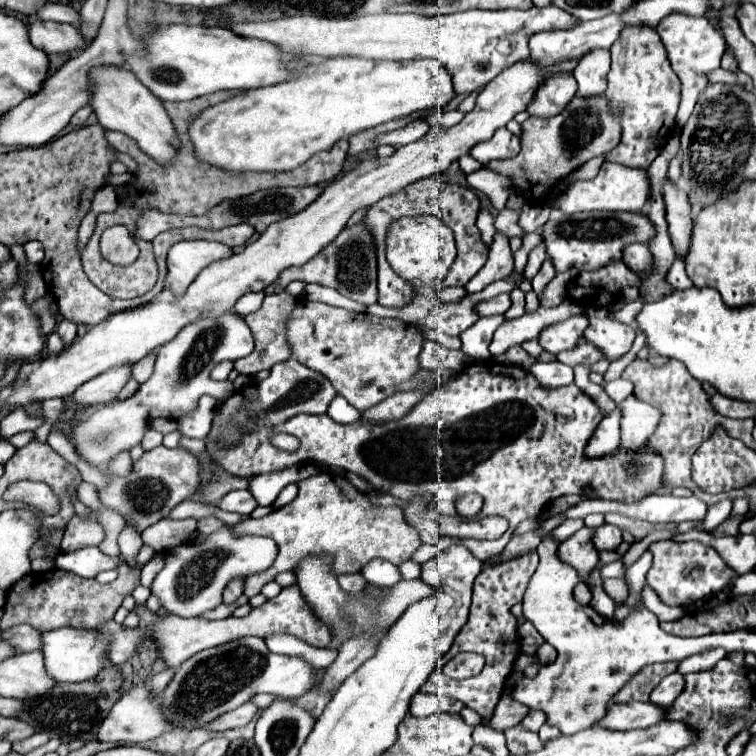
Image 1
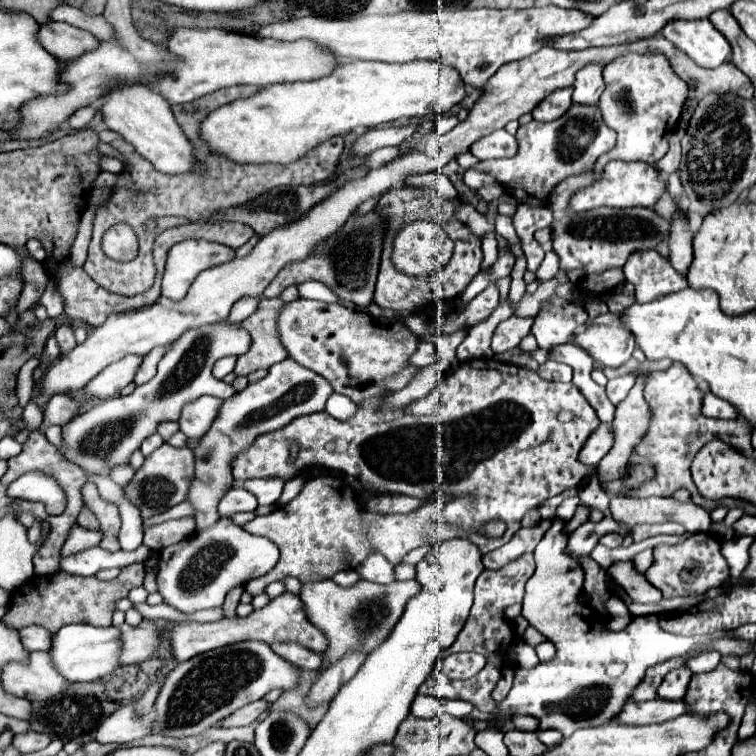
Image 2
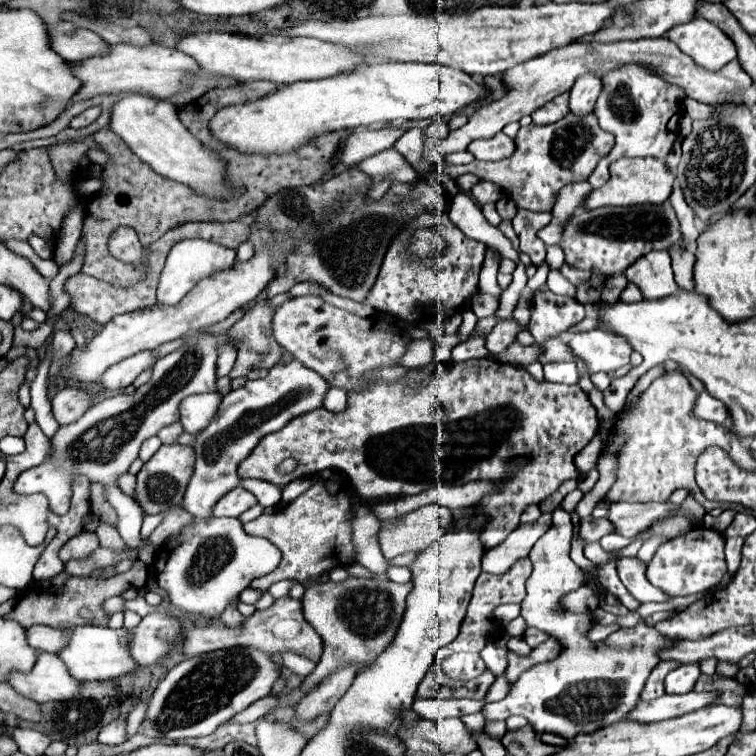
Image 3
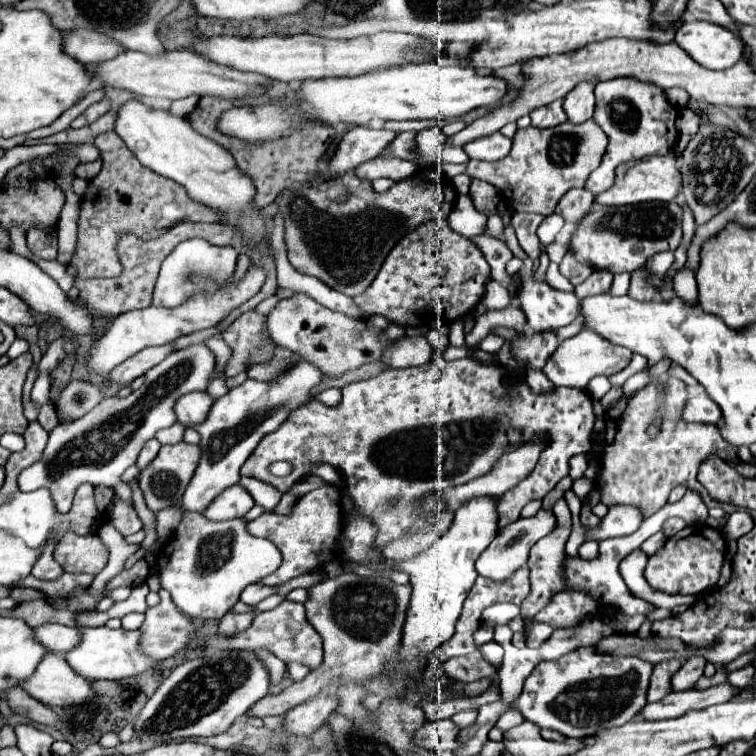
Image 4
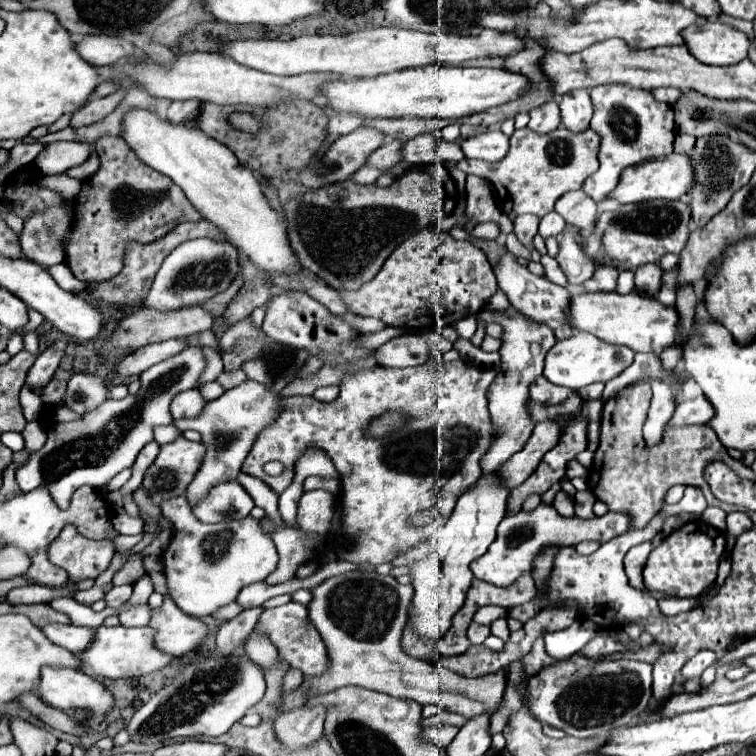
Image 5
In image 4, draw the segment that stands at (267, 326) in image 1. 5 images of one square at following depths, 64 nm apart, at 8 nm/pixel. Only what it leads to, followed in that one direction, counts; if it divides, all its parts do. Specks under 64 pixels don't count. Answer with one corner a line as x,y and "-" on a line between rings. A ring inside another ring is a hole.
254,310
242,314
236,322
232,322
224,330
222,338
232,348
232,356
224,372
226,376
236,376
250,364
268,362
268,358
272,358
274,342
268,338
264,316
256,314

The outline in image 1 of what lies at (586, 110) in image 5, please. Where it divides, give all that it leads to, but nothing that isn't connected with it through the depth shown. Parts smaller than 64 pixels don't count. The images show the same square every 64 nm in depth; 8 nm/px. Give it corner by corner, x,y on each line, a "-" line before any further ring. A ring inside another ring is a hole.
590,50
580,58
580,66
574,70
574,78
578,82
576,96
588,98
598,96
606,90
606,74
610,66
608,50

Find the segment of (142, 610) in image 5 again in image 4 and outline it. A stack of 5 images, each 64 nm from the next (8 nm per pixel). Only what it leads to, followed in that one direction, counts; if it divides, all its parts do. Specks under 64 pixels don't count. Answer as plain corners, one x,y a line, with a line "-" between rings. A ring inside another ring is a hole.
132,612
132,614
126,614
126,616
122,618
122,628
128,628
128,630
132,630
132,628
140,628
142,622
144,622
144,614

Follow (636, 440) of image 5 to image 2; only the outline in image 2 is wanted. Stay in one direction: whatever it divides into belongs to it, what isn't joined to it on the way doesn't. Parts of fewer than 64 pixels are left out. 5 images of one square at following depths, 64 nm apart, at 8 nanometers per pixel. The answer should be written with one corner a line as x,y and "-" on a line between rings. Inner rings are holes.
674,362
664,372
650,372
648,386
644,390
644,400
648,402
652,410
650,426
640,440
640,444
630,454
630,466
650,464
654,468
654,478
642,482
638,488
630,488
628,494
634,498
646,498
646,496
672,496
678,488
686,488
692,494
692,500
706,510
712,510
714,504
700,496
698,488
692,482
690,476
690,462
696,453
708,442
718,438
722,442
728,442
736,448
750,450
750,434
744,430
744,422
732,420
732,422
720,422
714,418
704,418
700,414
700,398
702,392
698,390
694,378
688,374
688,370

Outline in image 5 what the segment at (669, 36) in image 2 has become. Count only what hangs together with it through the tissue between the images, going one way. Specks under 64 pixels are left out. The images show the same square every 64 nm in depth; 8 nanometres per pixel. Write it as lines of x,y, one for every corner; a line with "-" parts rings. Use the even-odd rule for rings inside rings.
710,20
702,28
692,26
692,30
684,30
684,38
688,38
686,44
700,62
716,66
738,64
748,58
748,50
752,48
746,32
720,24
718,20

